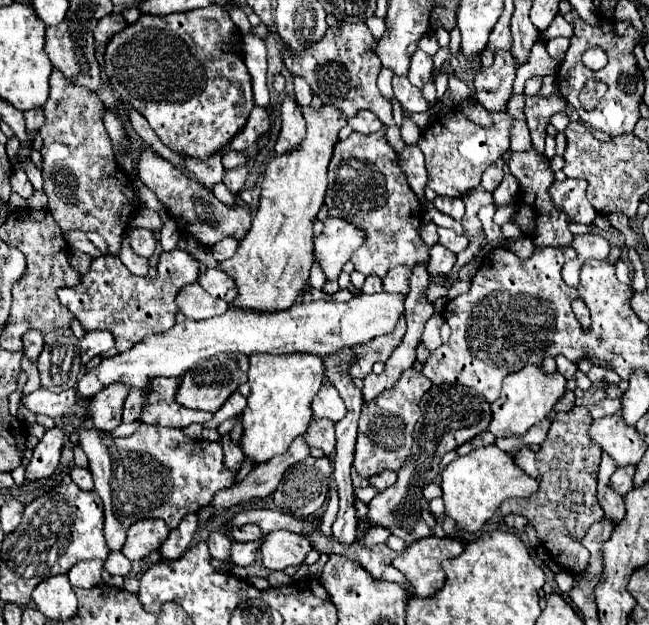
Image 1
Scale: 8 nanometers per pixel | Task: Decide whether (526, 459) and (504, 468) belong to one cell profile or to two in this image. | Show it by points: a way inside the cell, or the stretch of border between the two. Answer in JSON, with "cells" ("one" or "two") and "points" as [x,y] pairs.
{"cells":"two","points":[[500,508],[508,498],[530,497],[535,491],[538,491],[538,481],[534,480],[534,477],[528,476],[524,470],[516,466],[513,455]]}

